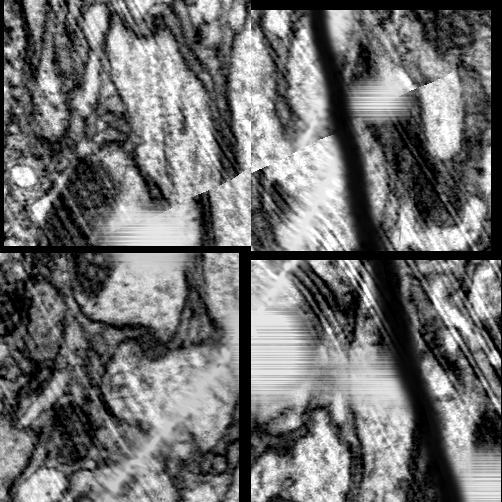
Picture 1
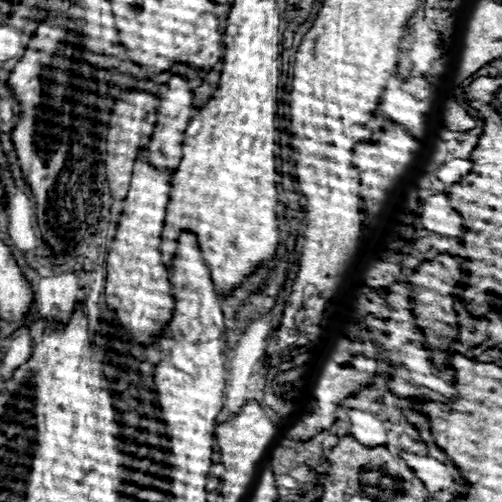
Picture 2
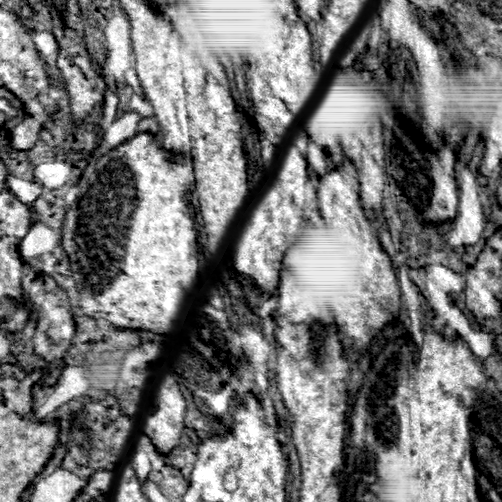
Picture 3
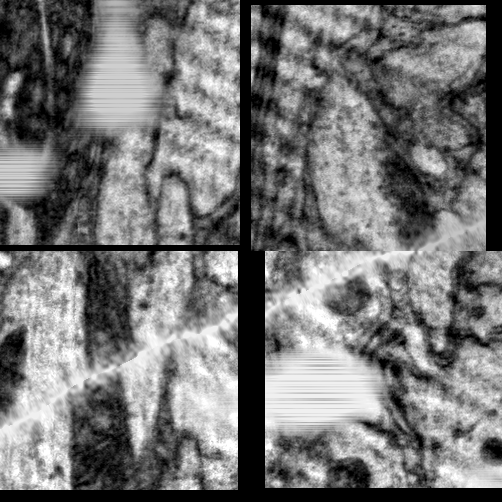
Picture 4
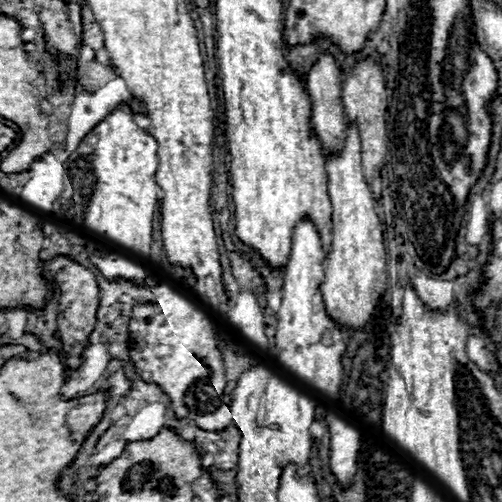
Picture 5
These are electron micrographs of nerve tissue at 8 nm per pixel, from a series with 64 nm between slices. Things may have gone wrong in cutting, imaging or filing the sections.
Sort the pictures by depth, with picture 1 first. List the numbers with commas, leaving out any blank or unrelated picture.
1, 3, 2, 5, 4

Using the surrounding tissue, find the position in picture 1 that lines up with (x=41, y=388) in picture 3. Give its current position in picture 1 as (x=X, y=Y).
(x=39, y=384)

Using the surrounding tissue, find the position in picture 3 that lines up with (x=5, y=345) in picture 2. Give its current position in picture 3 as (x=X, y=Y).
(x=500, y=338)

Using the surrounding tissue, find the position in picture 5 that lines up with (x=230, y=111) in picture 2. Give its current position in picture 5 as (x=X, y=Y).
(x=269, y=107)

